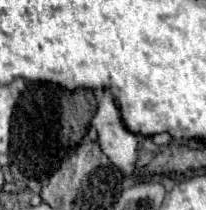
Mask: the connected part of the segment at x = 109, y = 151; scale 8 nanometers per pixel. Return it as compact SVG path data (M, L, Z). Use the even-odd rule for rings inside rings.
M107 90L101 94L99 108L91 124L99 134L99 144L105 156L109 156L111 164L121 168L121 174L129 178L137 164L137 136L125 128L119 108Z

